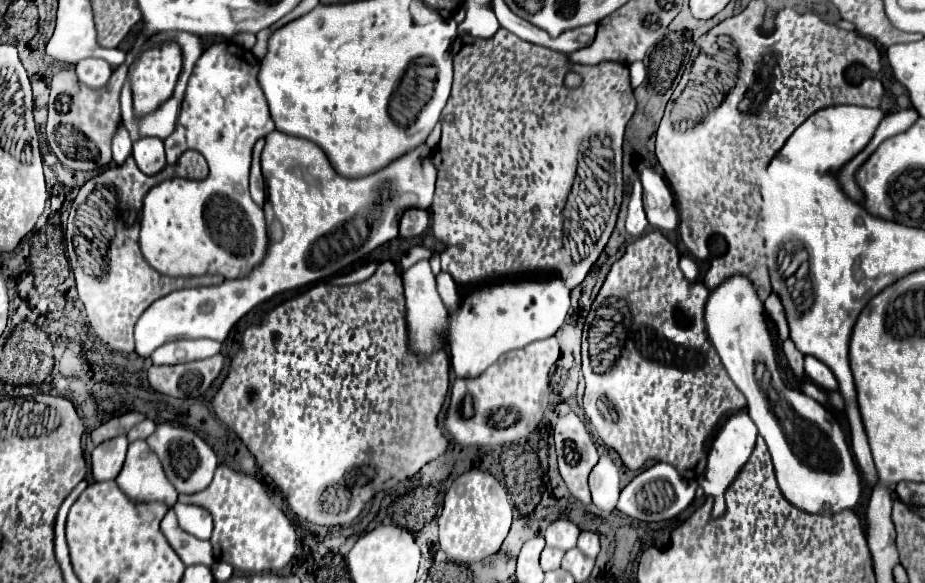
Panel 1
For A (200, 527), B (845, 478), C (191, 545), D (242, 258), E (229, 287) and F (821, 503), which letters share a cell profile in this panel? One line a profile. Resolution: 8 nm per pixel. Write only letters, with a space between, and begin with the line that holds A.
A
B F
C
D
E

